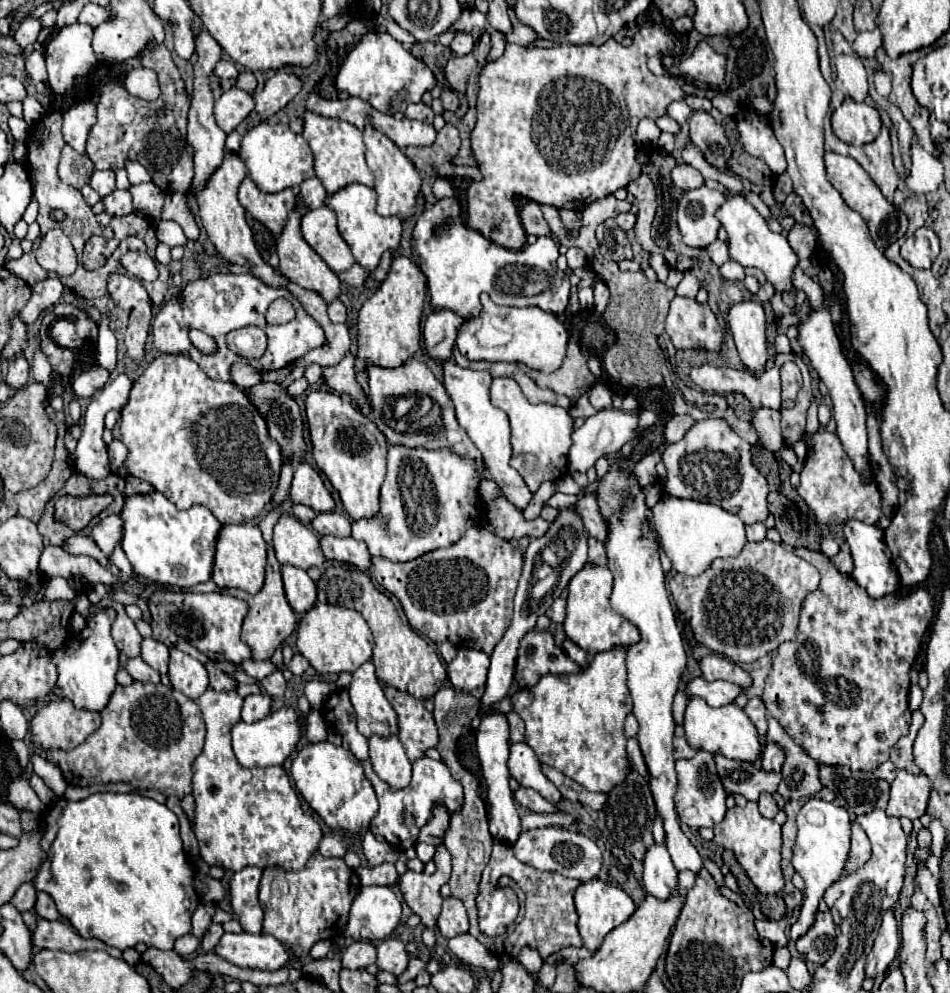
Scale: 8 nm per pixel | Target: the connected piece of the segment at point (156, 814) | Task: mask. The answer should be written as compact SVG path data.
M94 793L90 795L88 799L82 799L82 801L66 801L66 799L60 799L54 803L58 809L58 833L56 833L56 839L52 843L52 879L54 879L54 885L48 889L48 893L52 895L52 899L56 901L56 907L60 911L62 917L66 917L72 927L82 935L82 937L96 937L96 939L102 939L104 943L112 945L112 947L118 947L118 949L128 949L128 947L134 947L136 943L144 941L148 947L156 947L156 949L162 949L162 951L170 951L174 949L174 941L182 935L188 935L192 925L190 925L190 919L192 919L192 913L194 909L198 907L200 899L196 895L196 889L194 889L194 867L190 865L184 849L182 849L182 839L180 839L180 827L178 827L178 815L172 813L166 805L154 801L154 799L148 799L148 797L142 797L142 795L134 795L134 793Z

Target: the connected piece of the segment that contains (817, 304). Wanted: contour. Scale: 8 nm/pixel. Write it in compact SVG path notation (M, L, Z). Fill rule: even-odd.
M800 267L794 269L794 287L796 285L798 285L798 289L802 289L806 293L812 309L824 309L824 291L822 291L822 287L816 281L812 281L810 277L806 277Z

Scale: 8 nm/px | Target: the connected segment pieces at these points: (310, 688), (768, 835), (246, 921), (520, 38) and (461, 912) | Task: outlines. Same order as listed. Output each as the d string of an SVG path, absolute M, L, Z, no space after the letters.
M308 681L304 687L306 699L310 701L312 709L320 709L320 703L324 703L324 699L336 689L336 683L332 681Z
M748 801L746 807L732 807L726 811L726 817L718 827L714 827L714 843L722 849L730 849L738 863L744 867L752 883L758 887L764 895L780 893L784 887L782 867L780 867L780 847L782 847L782 835L780 825L774 819L766 819L758 811L758 803Z
M244 867L242 871L234 873L230 879L230 895L232 895L232 909L248 933L262 931L262 907L258 903L258 885L260 885L262 869L258 867Z
M509 6L508 15L514 28L514 30L506 34L506 39L508 42L527 46L529 43L534 42L538 39L535 31L532 28L522 24L516 17L514 9Z
M444 899L442 913L438 917L438 931L448 939L468 931L468 911L460 899Z

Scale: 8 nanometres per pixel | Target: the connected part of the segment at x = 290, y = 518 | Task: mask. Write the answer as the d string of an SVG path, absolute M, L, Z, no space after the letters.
M282 515L274 527L274 549L282 565L294 565L300 569L324 565L324 553L320 549L320 537L314 529L300 523L294 515Z

